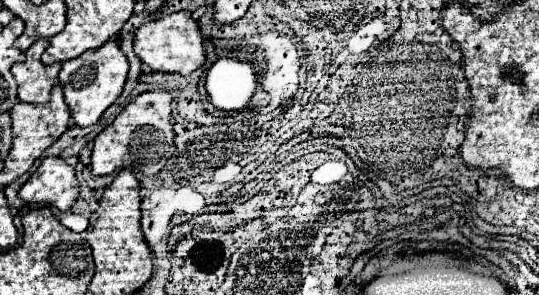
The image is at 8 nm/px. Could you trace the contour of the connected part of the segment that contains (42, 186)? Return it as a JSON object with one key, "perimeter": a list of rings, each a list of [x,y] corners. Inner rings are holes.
{"perimeter":[[[46,158],[40,168],[20,188],[18,196],[24,202],[44,202],[68,210],[78,198],[78,180],[74,168],[62,158]]]}

